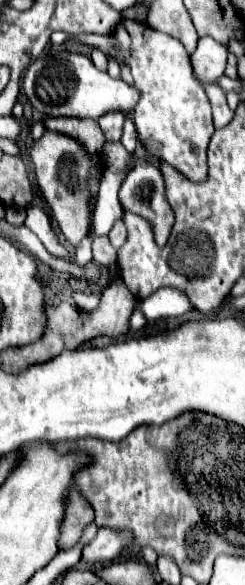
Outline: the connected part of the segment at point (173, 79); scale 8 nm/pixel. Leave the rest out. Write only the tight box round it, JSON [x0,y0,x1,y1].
[52,19,214,182]

